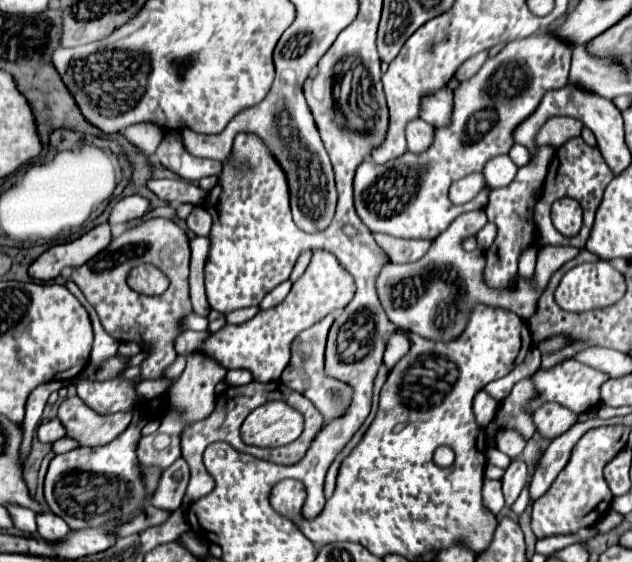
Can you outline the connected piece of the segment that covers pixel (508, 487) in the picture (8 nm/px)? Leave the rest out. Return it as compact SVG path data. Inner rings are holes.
M515 458L503 476L503 496L505 496L507 508L511 508L513 502L517 500L519 492L523 490L525 480L527 480L527 464L523 460Z

